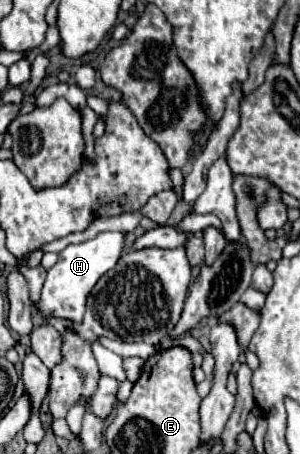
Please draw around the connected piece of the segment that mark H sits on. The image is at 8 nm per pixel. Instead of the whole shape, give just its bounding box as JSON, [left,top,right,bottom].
[40,233,126,323]

